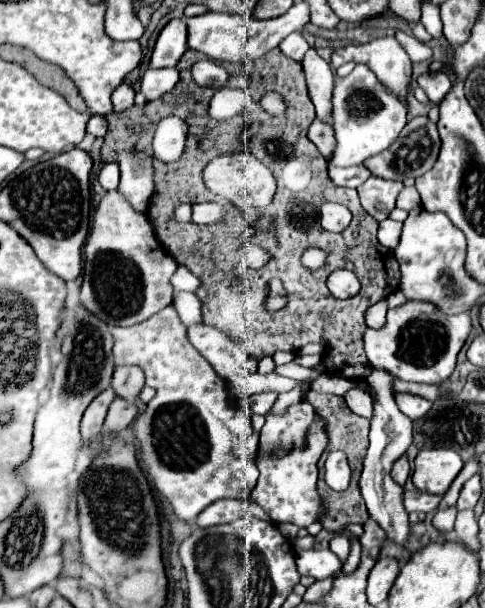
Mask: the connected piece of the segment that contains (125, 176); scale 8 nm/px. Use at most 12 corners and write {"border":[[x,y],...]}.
{"border":[[120,153],[118,191],[146,213],[154,191],[152,157]]}

